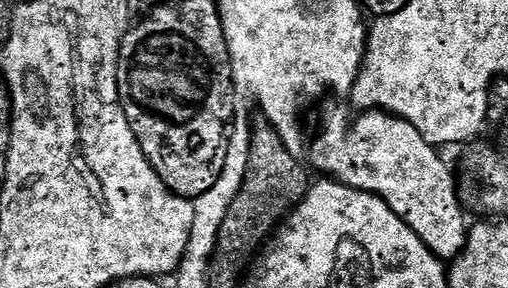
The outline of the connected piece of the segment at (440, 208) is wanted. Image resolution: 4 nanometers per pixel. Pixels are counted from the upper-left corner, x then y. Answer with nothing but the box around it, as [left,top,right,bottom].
[314,105,468,261]

